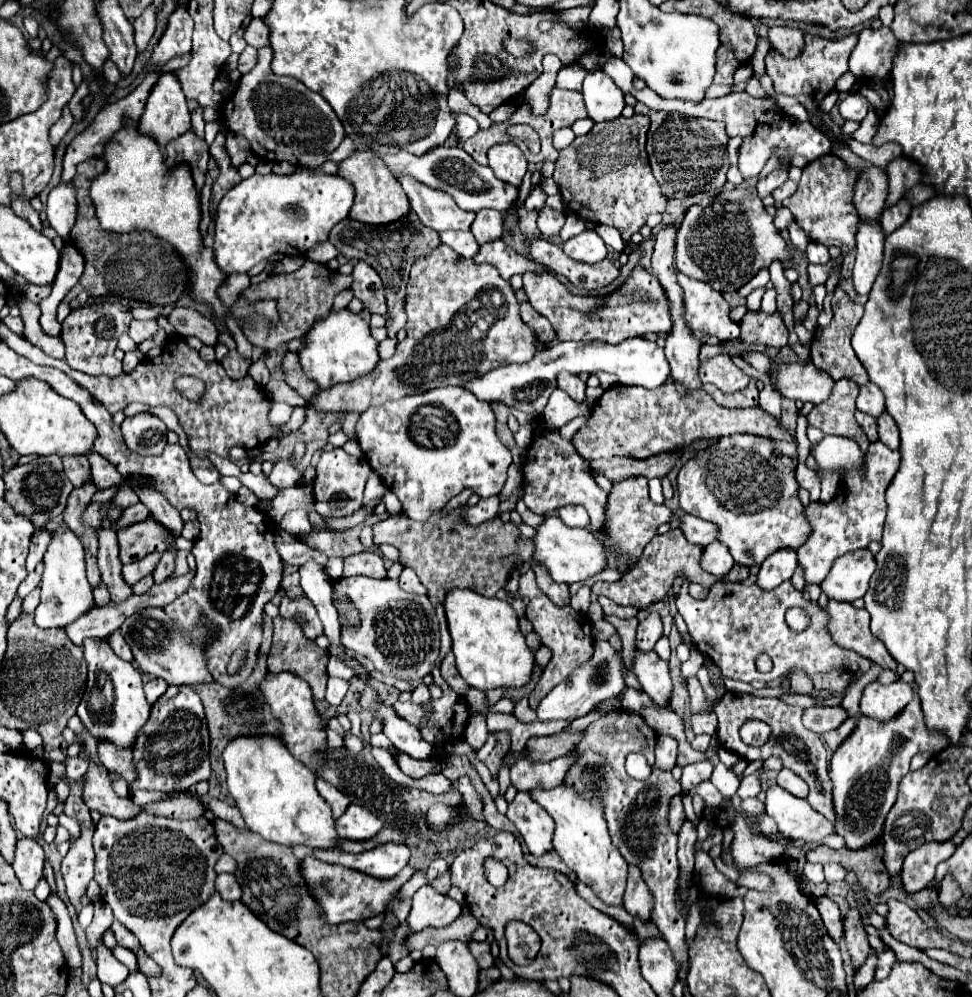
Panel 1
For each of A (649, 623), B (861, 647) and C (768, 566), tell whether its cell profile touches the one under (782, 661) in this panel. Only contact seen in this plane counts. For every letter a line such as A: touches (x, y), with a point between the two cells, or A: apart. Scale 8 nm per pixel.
A: apart
B: touches (842, 646)
C: touches (770, 588)

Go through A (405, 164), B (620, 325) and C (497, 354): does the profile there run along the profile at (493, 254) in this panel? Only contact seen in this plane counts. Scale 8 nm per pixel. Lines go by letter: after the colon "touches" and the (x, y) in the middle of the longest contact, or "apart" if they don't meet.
A: apart
B: touches (534, 272)
C: touches (493, 266)

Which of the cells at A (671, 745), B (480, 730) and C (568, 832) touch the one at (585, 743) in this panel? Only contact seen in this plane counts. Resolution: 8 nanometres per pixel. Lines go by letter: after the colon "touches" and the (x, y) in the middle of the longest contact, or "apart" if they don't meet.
A: touches (654, 757)
B: apart
C: touches (603, 818)

